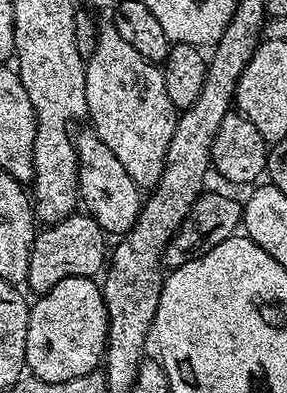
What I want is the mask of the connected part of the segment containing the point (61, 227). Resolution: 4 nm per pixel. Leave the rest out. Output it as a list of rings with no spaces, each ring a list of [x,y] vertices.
[[[76,212],[65,220],[52,222],[46,228],[40,229],[35,235],[35,243],[31,245],[29,256],[29,272],[27,273],[26,289],[32,290],[32,295],[48,294],[53,287],[61,284],[66,278],[95,278],[104,269],[105,259],[109,254],[109,242],[103,233],[103,227],[86,212]]]

